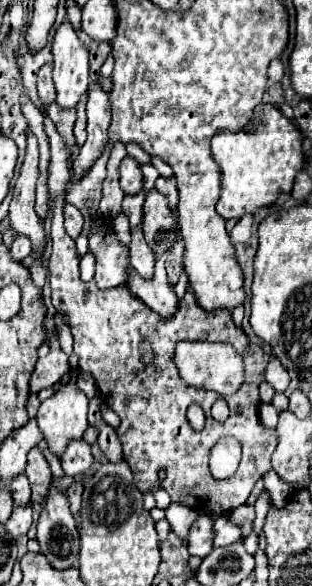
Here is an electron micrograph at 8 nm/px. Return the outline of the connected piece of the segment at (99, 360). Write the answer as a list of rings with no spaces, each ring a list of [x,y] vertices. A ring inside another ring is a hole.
[[[45,118],[45,132],[49,136],[49,148],[51,148],[51,160],[49,160],[49,212],[53,216],[51,220],[51,242],[53,242],[53,250],[51,250],[51,258],[49,258],[49,282],[51,282],[51,300],[55,310],[67,318],[69,330],[73,334],[73,352],[79,356],[79,368],[83,372],[89,370],[89,374],[95,380],[97,392],[103,400],[103,404],[107,404],[111,410],[117,412],[117,416],[121,418],[121,426],[117,428],[117,436],[123,444],[123,458],[129,464],[133,476],[135,476],[135,484],[139,490],[151,490],[157,484],[161,484],[169,496],[171,502],[183,504],[183,506],[191,506],[193,510],[201,512],[201,514],[209,514],[209,516],[219,516],[219,514],[227,514],[229,510],[245,504],[247,496],[251,494],[255,482],[271,468],[271,454],[275,450],[277,444],[277,434],[275,430],[267,430],[261,426],[259,422],[259,384],[263,380],[263,372],[267,366],[267,354],[263,352],[261,346],[251,344],[249,338],[243,334],[243,330],[239,330],[233,320],[231,314],[221,310],[221,312],[213,312],[213,314],[205,314],[191,292],[185,294],[185,298],[181,300],[177,314],[169,320],[163,320],[159,314],[151,312],[139,298],[135,298],[135,294],[131,294],[131,290],[127,286],[115,286],[109,290],[101,290],[93,280],[91,282],[83,282],[79,272],[77,272],[77,248],[75,248],[75,240],[71,240],[63,228],[63,208],[65,208],[65,196],[67,196],[67,186],[71,180],[71,172],[69,172],[69,152],[65,148],[65,142],[61,140],[61,136],[55,130],[55,124]],[[179,340],[205,340],[205,342],[227,342],[231,344],[241,356],[243,356],[243,366],[245,366],[245,382],[243,386],[231,394],[225,396],[225,402],[229,404],[229,418],[225,422],[215,422],[209,414],[211,404],[219,398],[219,394],[215,392],[205,392],[205,390],[195,390],[191,386],[187,386],[175,366],[173,366],[173,348],[175,342]],[[191,404],[199,404],[205,410],[207,422],[205,428],[201,432],[193,432],[185,412]],[[225,436],[233,436],[241,442],[243,446],[243,458],[241,464],[237,468],[237,472],[231,478],[225,480],[215,480],[209,472],[209,452],[211,448]],[[159,472],[165,472],[165,478],[159,478]]]

